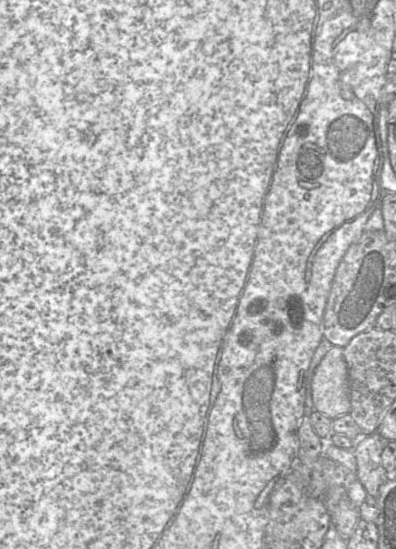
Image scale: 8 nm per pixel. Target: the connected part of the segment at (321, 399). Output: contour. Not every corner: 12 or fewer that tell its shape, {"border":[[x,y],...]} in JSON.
{"border":[[333,346],[312,378],[313,408],[349,414],[348,368]]}

